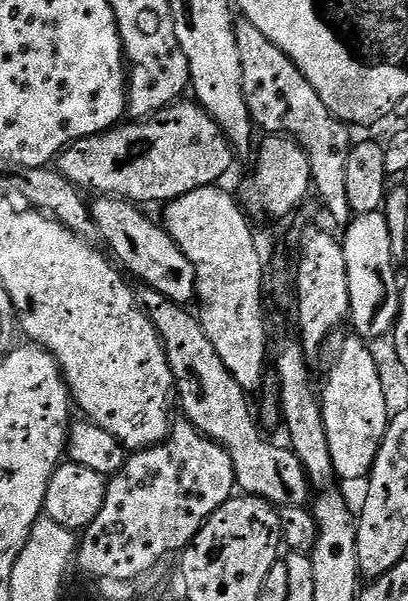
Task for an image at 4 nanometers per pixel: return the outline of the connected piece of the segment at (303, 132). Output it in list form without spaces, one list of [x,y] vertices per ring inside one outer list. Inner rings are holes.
[[[242,20],[235,25],[234,31],[236,32],[236,44],[240,48],[242,91],[244,100],[248,104],[250,121],[259,131],[263,130],[261,132],[263,135],[292,138],[306,149],[306,154],[310,158],[310,181],[313,193],[316,198],[318,194],[323,208],[330,213],[332,221],[339,222],[339,227],[342,228],[349,226],[352,221],[352,211],[348,204],[348,192],[344,183],[352,145],[351,127],[334,117],[334,113],[327,108],[324,100],[320,100],[316,88],[312,88],[312,84],[308,84],[304,72],[300,72],[300,68],[296,68],[294,61],[284,52],[280,52],[280,48],[276,48],[276,44],[272,44],[268,40],[268,36],[264,36],[264,32],[260,32],[260,28],[256,28],[251,22]]]

